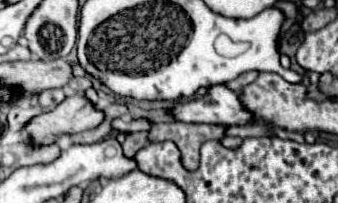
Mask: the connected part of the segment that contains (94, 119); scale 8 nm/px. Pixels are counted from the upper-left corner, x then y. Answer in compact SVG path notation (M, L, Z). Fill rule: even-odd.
M74 94L58 104L52 112L44 112L32 118L26 130L34 144L50 144L58 134L76 134L96 128L104 120L104 112L98 110L84 94Z

